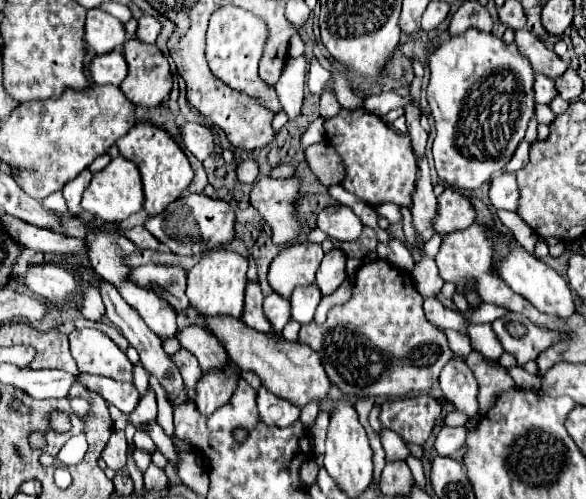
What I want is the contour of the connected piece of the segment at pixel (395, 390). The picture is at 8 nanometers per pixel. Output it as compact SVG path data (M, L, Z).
M374 259L374 261L368 261L364 263L358 273L356 273L356 279L354 279L354 295L350 297L350 301L346 301L344 305L340 307L332 307L330 313L328 313L328 319L318 325L318 323L308 323L308 325L302 325L300 329L300 337L298 337L300 343L306 343L308 347L312 347L314 351L320 353L322 361L324 361L324 367L326 367L326 375L328 379L348 397L356 397L356 399L364 399L364 397L402 397L402 395L408 395L408 393L422 393L422 391L430 391L430 387L438 381L438 375L442 371L442 367L446 365L446 361L452 357L450 349L448 349L448 341L446 341L446 335L434 327L426 317L424 317L424 309L422 309L422 295L416 291L416 285L412 281L412 277L400 269L396 269L394 265L388 265L388 261L380 261L380 259Z

